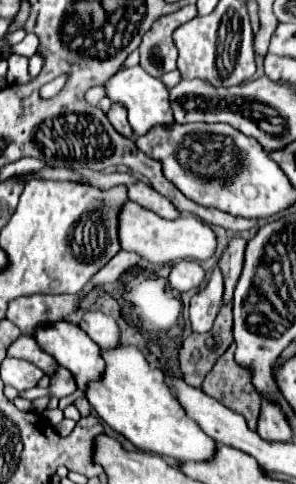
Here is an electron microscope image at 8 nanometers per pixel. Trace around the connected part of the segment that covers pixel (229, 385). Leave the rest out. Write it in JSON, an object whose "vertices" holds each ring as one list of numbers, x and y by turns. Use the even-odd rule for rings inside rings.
{"vertices":[[232,344,220,360,214,364,212,372,206,376,202,390,212,396,220,398,220,402,242,414,252,430,256,430,256,420,260,412,260,396,256,388,252,388,252,370,236,364,234,360,236,344]]}

